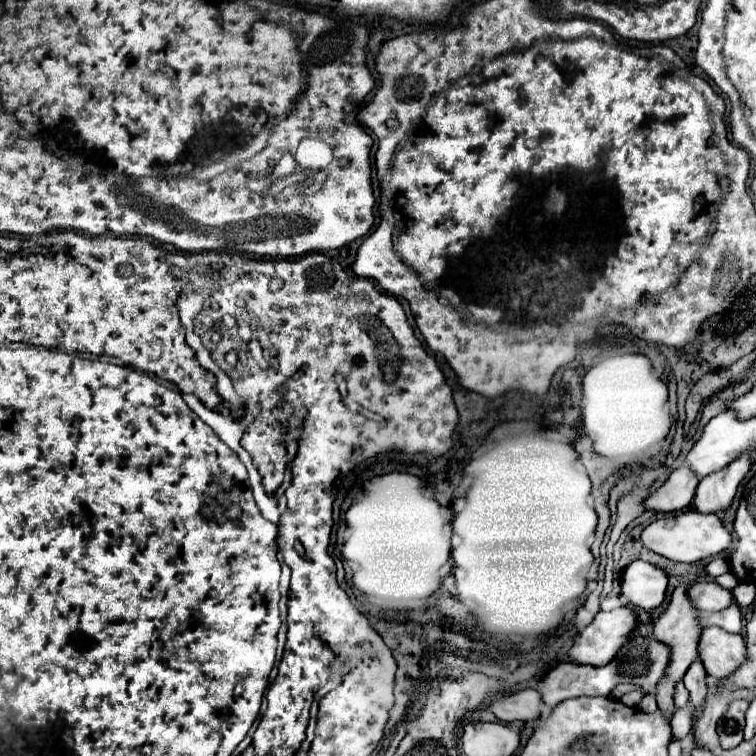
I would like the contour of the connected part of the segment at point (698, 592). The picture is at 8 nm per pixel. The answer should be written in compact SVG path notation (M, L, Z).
M695 582L689 590L689 596L697 610L707 610L707 612L725 610L735 602L733 592L721 588L717 582Z

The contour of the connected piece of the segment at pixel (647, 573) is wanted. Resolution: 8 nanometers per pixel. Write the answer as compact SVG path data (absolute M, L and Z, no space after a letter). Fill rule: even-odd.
M635 560L623 572L621 592L635 606L653 610L665 602L667 584L669 584L669 578L665 570L643 560Z

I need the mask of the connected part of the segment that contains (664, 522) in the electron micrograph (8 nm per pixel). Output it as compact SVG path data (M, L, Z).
M695 510L673 516L673 518L669 518L669 516L659 518L659 520L651 522L641 534L641 542L649 550L653 550L673 562L697 562L697 560L717 556L731 546L731 540L733 540L731 534L727 532L723 522L715 514L701 514Z

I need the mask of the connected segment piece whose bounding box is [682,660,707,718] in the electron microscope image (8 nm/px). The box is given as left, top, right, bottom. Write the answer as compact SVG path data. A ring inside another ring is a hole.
M695 660L682 679L685 687L689 690L689 694L691 694L691 704L697 710L695 718L701 714L701 710L705 706L705 694L707 694L707 682L705 682L705 678L707 678L707 672L701 666L701 660Z

